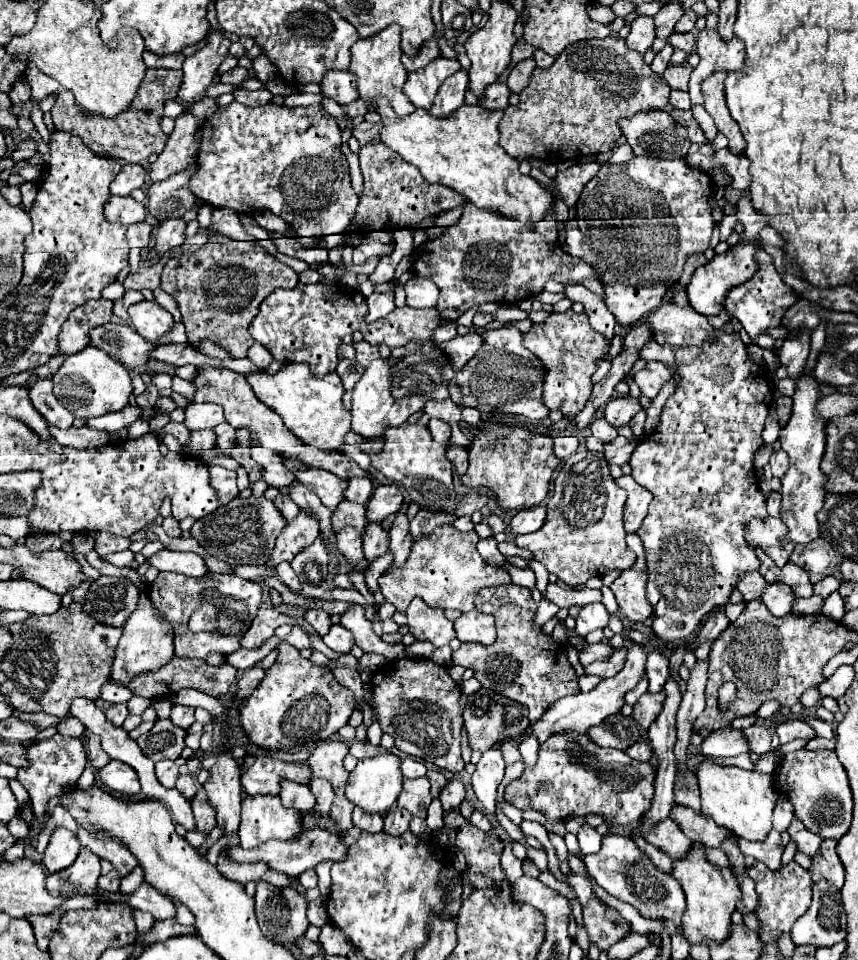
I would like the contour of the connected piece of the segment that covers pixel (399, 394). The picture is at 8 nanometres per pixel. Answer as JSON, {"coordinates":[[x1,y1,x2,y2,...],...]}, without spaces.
{"coordinates":[[434,340,426,344,410,342,402,348,392,348,390,358,374,360,354,386,352,396,352,430,374,438,380,436,390,426,400,426,408,420,410,414,424,408,426,400,446,400,450,398,450,380,456,376,456,370,450,368,450,360,438,352]]}

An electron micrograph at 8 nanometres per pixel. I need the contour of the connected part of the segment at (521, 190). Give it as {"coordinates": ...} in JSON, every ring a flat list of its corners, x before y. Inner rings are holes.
{"coordinates":[[374,98,372,106,382,116,382,132,380,132,382,142,388,148,392,148,394,152,398,152,404,160,414,164,428,182,448,186,448,188,456,190,458,194,462,194,472,204,476,204,478,208,490,210,490,212,496,212,504,218,514,218,520,222,540,222,540,220,544,220,546,212,552,208,554,194,546,186,542,186,538,180,534,180,532,176,520,174,518,160,512,158,498,144,498,140,500,140,498,124,502,118,500,110,492,112,492,110,484,110,480,106,462,106,450,118,434,118,428,114,428,110,418,108,414,114,410,114,406,118,398,118,386,98,378,98,378,100]]}

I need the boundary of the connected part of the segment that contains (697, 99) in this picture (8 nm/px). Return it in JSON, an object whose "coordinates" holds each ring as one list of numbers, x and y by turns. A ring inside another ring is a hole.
{"coordinates":[[702,30,696,42,696,52,700,56,700,64,694,68,692,78,690,78,690,100,692,104,702,104,702,82,712,76,718,70,734,72,738,70,746,56,744,56,744,46,738,38,732,38,732,42,722,42,718,32,712,30]]}

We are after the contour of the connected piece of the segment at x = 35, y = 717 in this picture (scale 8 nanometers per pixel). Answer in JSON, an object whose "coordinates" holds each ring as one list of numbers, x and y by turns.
{"coordinates":[[14,710,13,715,20,720,28,721,34,724,39,730,43,730,50,726,57,726,64,718,58,718,56,716,46,714,44,712,39,713,22,713]]}

